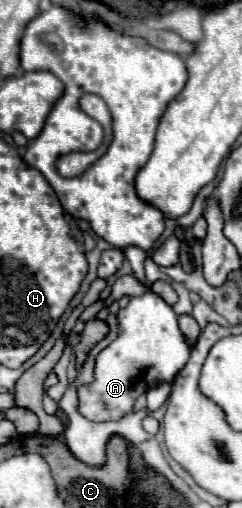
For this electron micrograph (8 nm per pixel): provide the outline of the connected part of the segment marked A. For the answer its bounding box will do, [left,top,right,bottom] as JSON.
[78,248,192,422]

